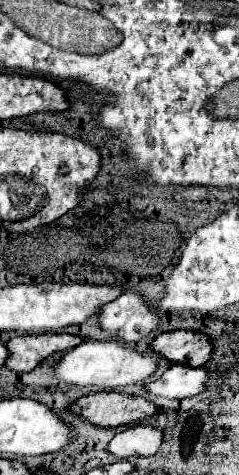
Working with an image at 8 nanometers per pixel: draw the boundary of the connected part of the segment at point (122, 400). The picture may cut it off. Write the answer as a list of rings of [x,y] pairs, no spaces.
[[[117,391],[81,397],[79,401],[75,401],[75,405],[71,405],[71,409],[97,427],[121,427],[143,421],[157,413],[157,407],[145,397]]]

